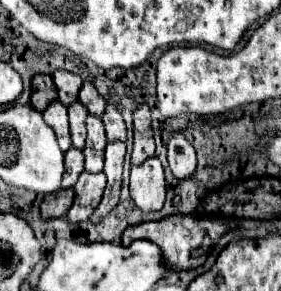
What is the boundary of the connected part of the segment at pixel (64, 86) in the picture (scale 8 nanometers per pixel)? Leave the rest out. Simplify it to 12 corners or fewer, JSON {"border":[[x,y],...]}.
{"border":[[57,70],[53,74],[59,102],[77,102],[83,80],[77,74]]}

